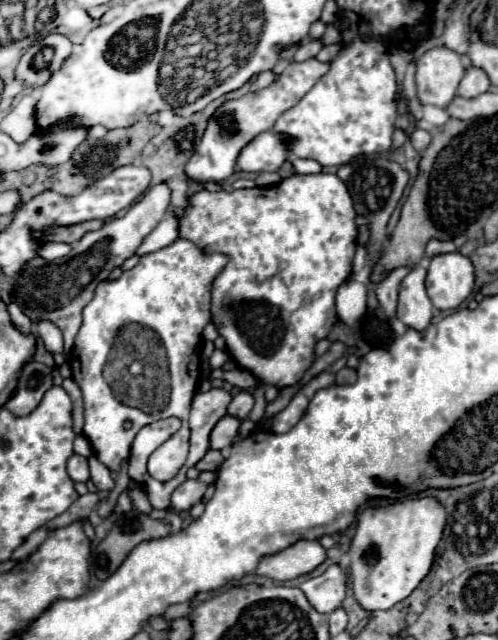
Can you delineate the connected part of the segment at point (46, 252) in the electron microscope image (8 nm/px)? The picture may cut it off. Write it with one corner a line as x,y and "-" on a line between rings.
44,243
40,249
38,249
38,255
46,261
54,261
54,259
60,259
60,257
66,257
68,255
68,245
64,243

